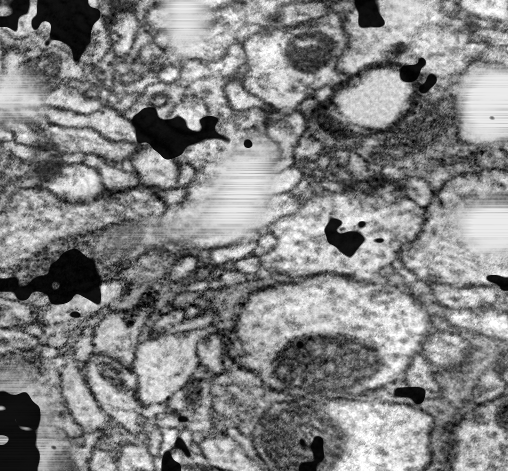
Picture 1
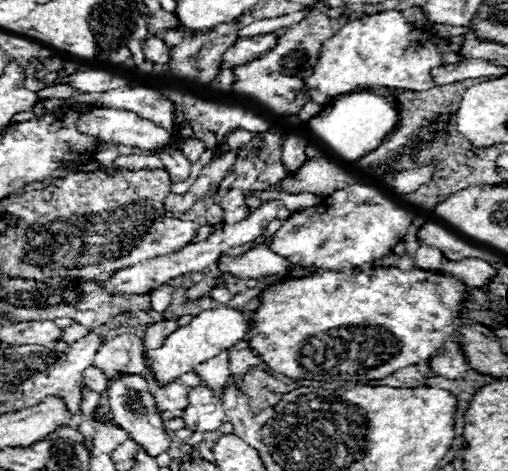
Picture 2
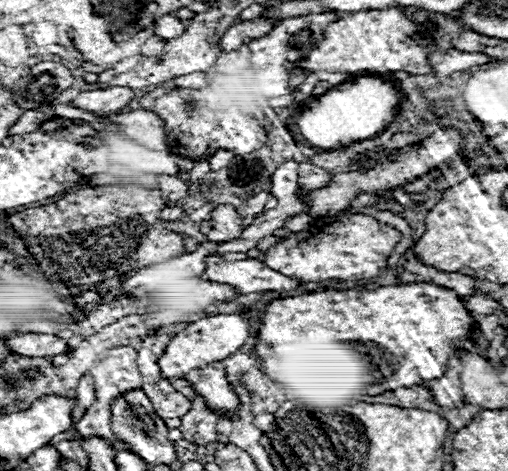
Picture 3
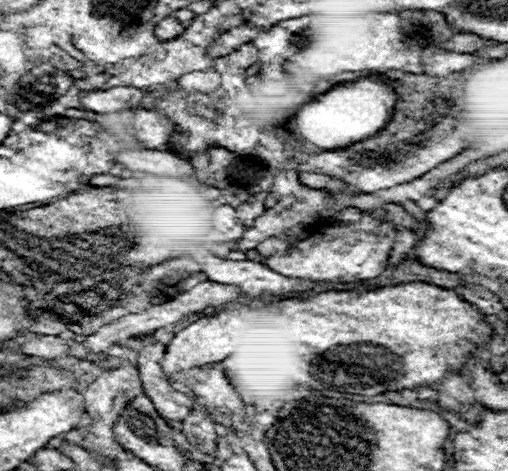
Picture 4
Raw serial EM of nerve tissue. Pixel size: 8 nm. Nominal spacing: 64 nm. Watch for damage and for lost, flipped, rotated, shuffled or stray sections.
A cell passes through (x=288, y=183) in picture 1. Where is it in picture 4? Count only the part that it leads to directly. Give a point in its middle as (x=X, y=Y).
(x=247, y=211)

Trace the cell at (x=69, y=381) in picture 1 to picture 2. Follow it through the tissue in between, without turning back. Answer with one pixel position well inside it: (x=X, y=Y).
(x=102, y=437)

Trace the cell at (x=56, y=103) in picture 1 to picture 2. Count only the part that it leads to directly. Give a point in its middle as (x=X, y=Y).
(x=88, y=82)

